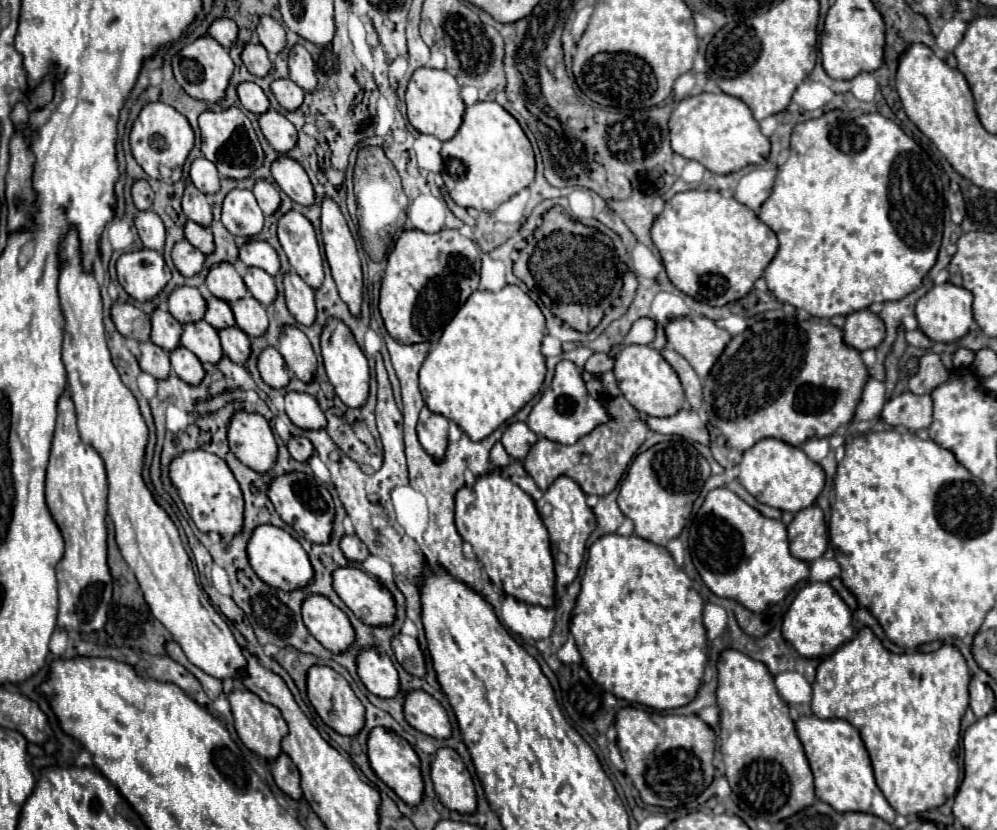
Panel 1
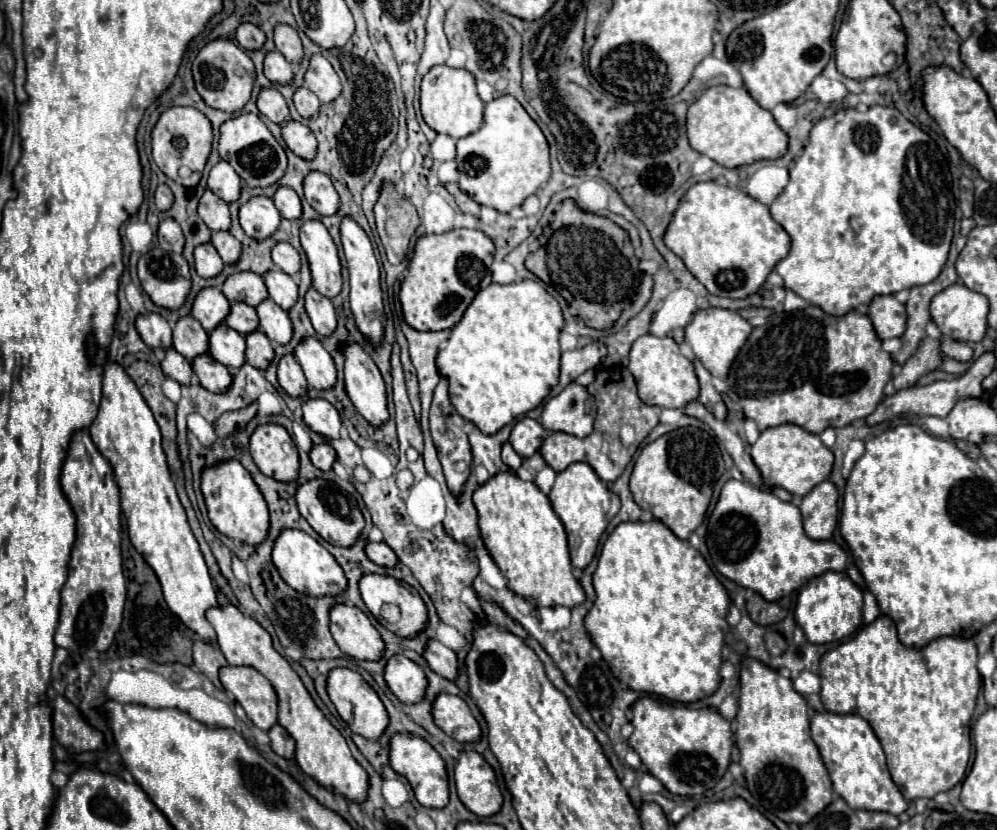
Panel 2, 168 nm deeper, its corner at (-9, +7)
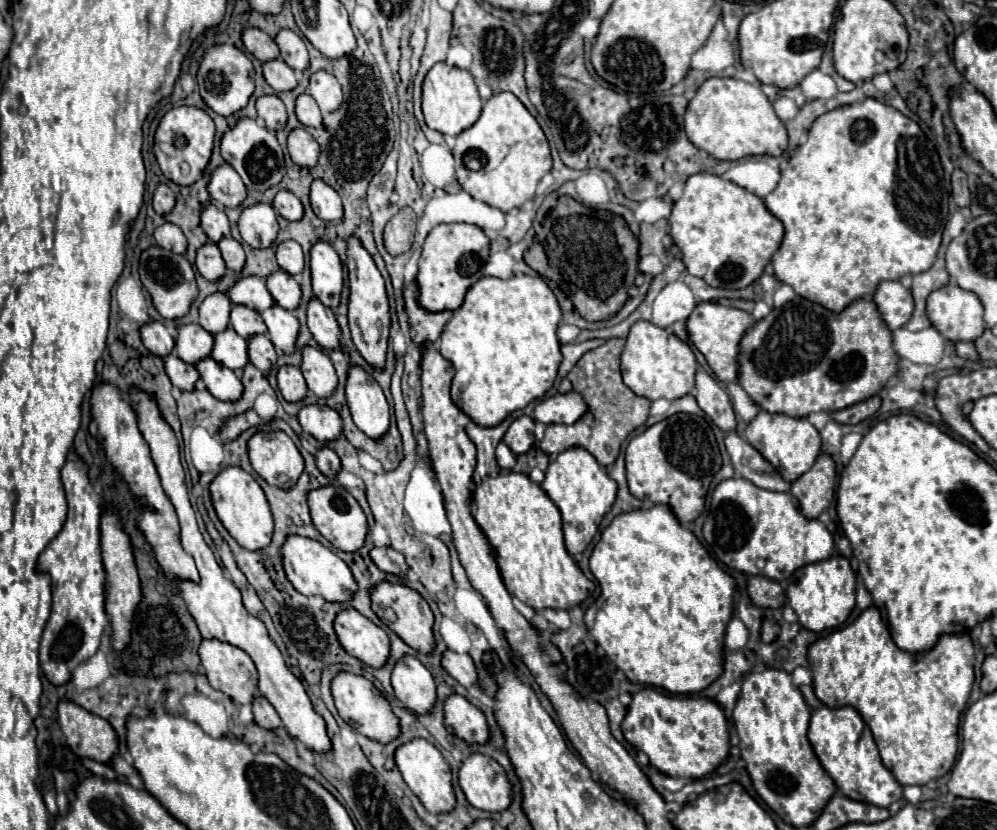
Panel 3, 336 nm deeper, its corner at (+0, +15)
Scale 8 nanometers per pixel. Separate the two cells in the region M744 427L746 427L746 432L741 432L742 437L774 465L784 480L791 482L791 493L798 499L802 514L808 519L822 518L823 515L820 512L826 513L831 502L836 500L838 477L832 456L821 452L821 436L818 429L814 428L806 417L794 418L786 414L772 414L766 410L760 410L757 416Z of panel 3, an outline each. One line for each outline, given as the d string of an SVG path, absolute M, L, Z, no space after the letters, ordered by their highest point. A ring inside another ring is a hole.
M760 410L757 416L744 427L746 432L741 432L742 437L774 465L784 480L791 483L808 472L821 453L819 431L808 422L806 417L794 418L786 414L772 414L766 410Z
M821 452L814 461L812 468L791 483L791 493L798 499L801 512L806 518L822 518L823 515L820 512L826 513L828 507L831 506L831 502L836 500L837 483L836 464L832 456Z

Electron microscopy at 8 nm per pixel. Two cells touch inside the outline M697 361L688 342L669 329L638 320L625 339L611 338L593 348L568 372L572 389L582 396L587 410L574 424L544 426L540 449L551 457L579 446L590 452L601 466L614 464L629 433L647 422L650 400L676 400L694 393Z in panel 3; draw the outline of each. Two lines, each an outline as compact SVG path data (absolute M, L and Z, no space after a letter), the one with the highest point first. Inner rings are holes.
M638 320L631 326L621 352L623 382L638 396L648 400L676 400L694 393L697 361L688 342L678 338L669 329L652 322Z
M611 338L602 346L593 348L576 362L568 372L572 389L582 396L587 410L574 424L549 424L544 426L540 449L551 457L561 454L568 448L579 446L590 452L601 466L607 468L614 464L620 454L622 443L629 433L647 422L650 400L634 394L623 382L621 374L621 352L625 339Z

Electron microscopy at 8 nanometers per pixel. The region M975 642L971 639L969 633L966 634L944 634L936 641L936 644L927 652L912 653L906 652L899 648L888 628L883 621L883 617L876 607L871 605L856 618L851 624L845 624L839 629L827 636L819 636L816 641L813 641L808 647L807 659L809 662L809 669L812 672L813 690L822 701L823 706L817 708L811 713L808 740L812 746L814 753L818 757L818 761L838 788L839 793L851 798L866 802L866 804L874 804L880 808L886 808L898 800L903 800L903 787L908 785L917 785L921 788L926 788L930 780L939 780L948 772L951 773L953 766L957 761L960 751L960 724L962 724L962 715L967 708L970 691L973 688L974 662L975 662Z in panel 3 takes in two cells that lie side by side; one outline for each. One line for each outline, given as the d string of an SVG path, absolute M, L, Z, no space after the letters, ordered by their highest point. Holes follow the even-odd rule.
M871 605L856 618L851 624L845 624L839 629L835 629L834 632L827 636L819 636L816 641L813 641L808 647L807 659L809 662L809 669L812 672L813 678L813 690L822 701L823 705L830 708L841 708L841 706L852 706L856 708L864 722L868 724L872 735L875 740L876 747L882 757L883 764L894 774L894 777L902 787L908 785L917 785L921 788L926 788L927 783L930 780L939 780L941 776L944 776L948 772L951 773L953 766L957 761L957 757L960 751L960 724L962 724L962 715L967 708L968 698L970 697L970 691L973 688L975 675L974 675L974 662L975 662L975 642L971 639L969 633L966 634L944 634L940 636L940 639L936 641L936 644L927 652L912 653L906 652L899 648L888 628L883 621L883 617L876 607Z
M826 705L817 708L811 713L807 736L818 761L836 783L839 793L886 809L893 802L903 800L902 784L884 766L872 731L856 708L830 708Z

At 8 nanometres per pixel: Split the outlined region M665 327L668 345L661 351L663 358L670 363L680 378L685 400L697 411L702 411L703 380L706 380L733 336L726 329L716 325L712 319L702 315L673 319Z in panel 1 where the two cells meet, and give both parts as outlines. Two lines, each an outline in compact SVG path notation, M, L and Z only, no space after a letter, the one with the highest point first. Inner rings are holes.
M702 315L673 319L665 325L668 345L682 355L701 380L722 355L733 336Z
M667 345L661 353L680 378L685 400L697 411L702 411L703 380L698 377L692 365L682 355L678 354L674 348L671 348L671 346Z

